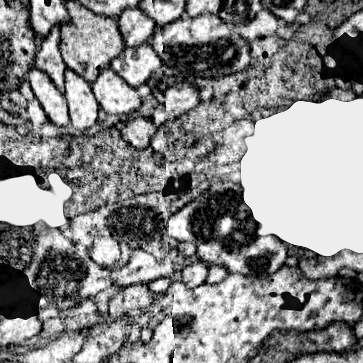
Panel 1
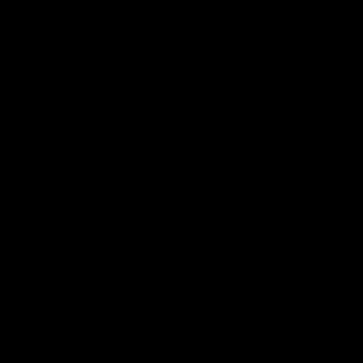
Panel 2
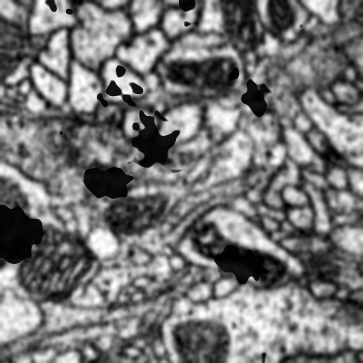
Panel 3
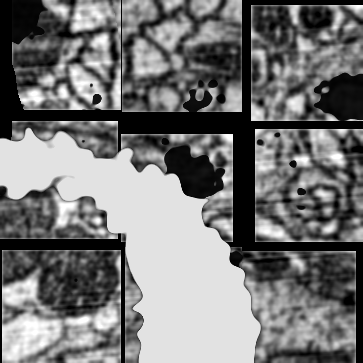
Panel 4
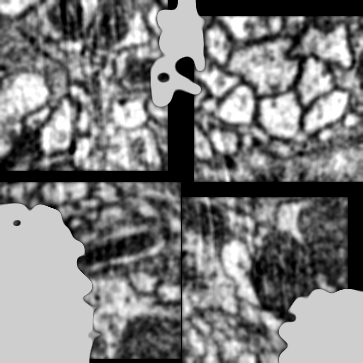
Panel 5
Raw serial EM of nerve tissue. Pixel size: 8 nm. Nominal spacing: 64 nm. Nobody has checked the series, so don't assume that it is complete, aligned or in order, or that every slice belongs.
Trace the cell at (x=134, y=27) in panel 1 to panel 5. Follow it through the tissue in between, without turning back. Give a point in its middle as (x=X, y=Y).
(x=216, y=45)

